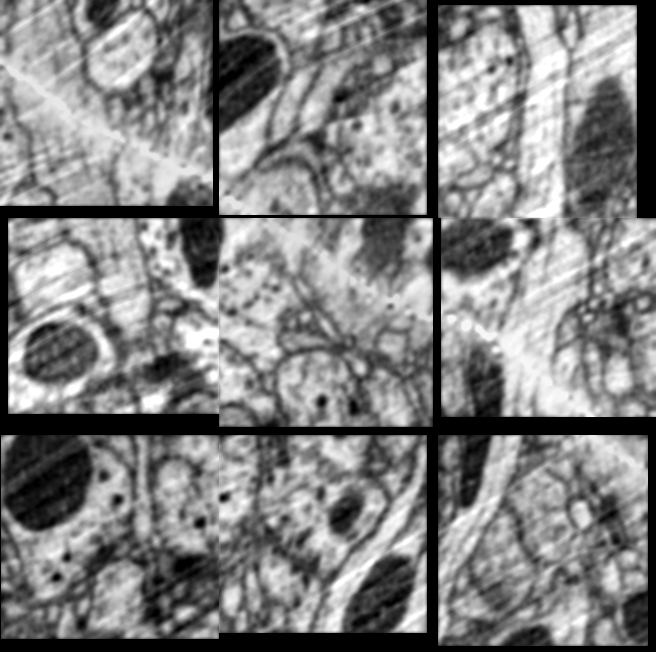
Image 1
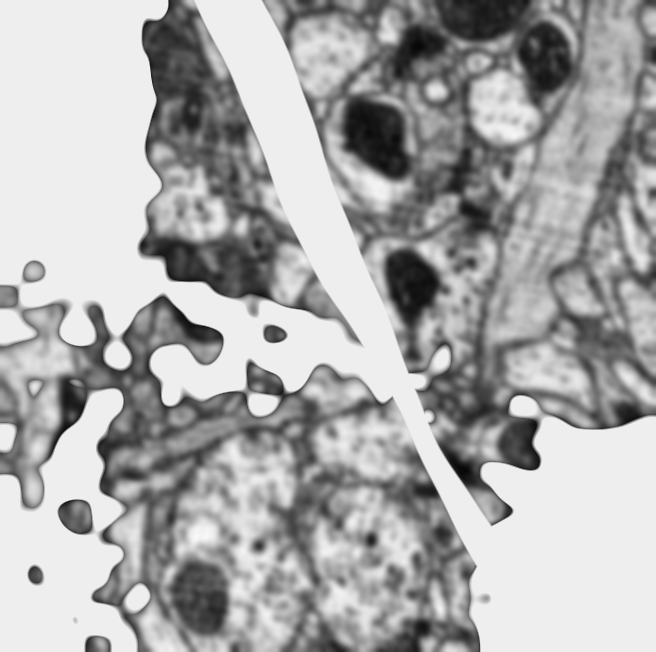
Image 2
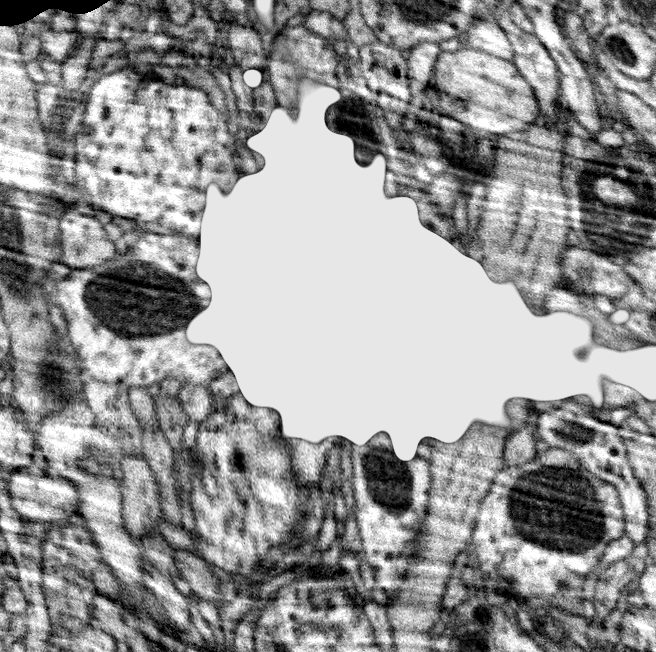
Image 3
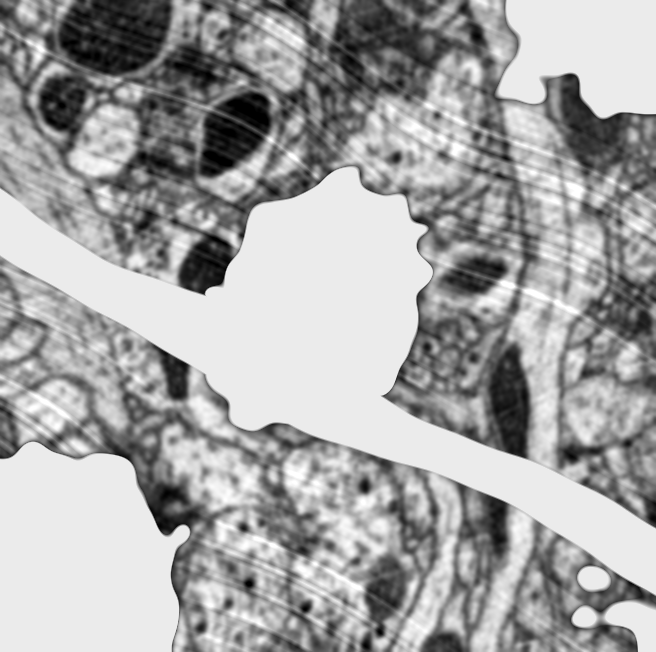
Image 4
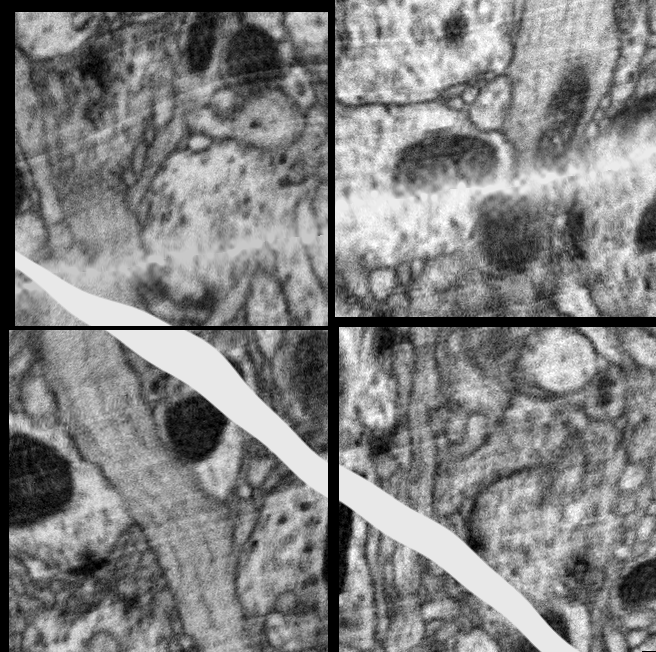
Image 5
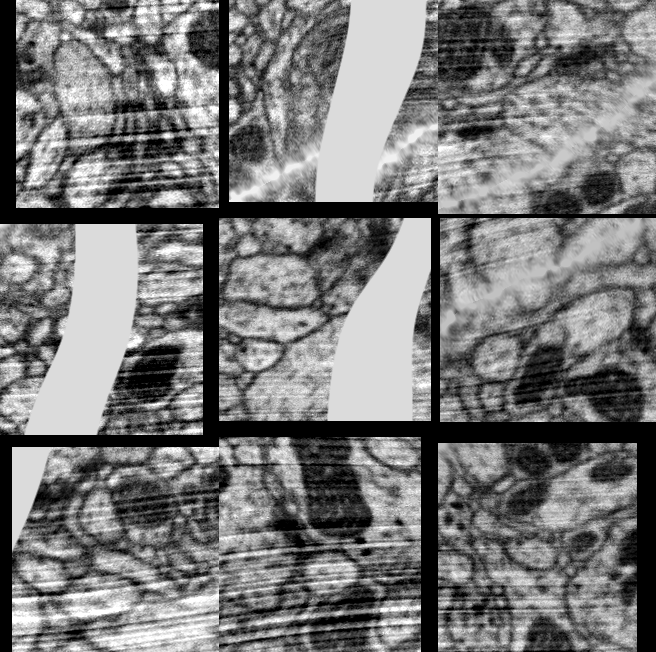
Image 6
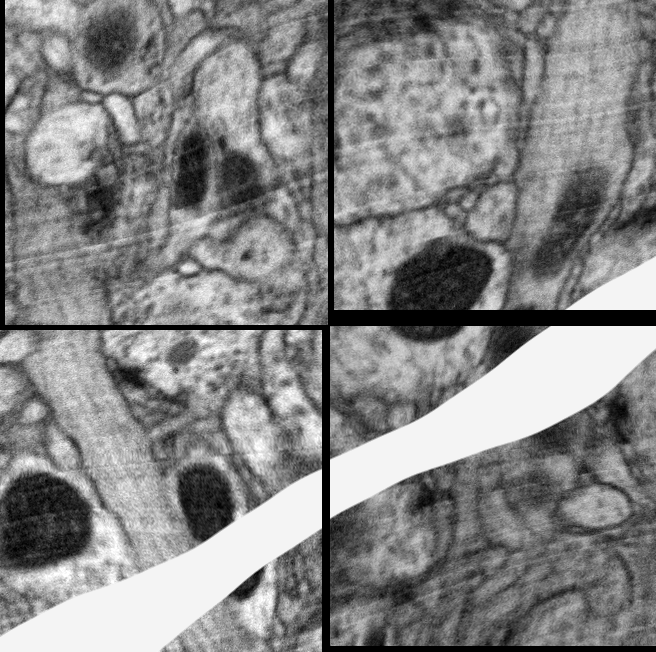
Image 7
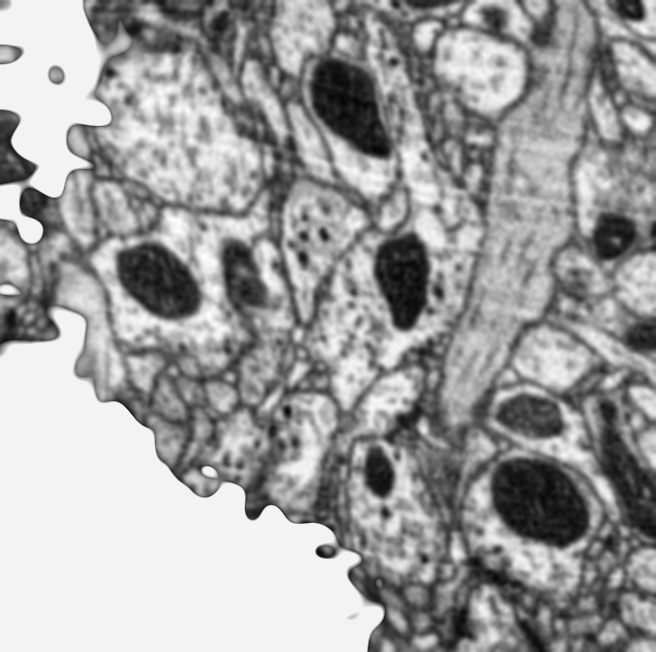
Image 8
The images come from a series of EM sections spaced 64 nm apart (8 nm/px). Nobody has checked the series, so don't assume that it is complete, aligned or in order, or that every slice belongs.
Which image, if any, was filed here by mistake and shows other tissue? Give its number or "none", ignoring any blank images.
6

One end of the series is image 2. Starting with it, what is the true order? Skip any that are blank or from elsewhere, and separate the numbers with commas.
2, 4, 1, 8, 3, 7, 5

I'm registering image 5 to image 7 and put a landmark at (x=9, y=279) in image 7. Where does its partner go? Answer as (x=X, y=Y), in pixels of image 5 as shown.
(x=29, y=184)

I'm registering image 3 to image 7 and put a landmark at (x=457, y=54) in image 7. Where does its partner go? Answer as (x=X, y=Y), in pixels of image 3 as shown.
(x=124, y=101)

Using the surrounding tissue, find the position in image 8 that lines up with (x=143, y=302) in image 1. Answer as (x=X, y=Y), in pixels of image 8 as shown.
(x=457, y=360)

